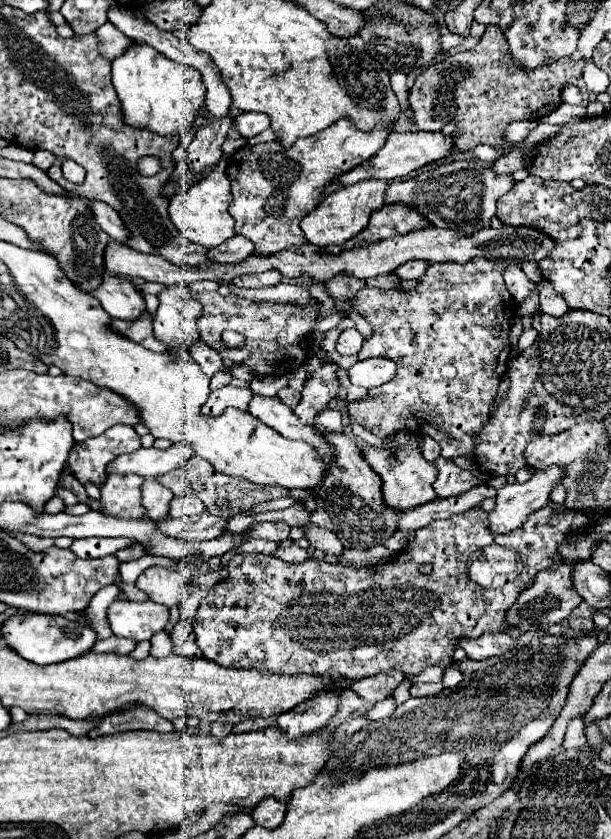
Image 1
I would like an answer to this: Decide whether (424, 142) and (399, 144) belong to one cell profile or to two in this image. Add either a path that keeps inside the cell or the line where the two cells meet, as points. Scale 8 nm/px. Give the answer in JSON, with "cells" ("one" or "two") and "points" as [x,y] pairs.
{"cells":"one","points":[[411,140]]}

